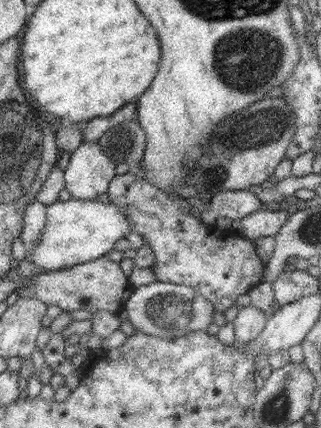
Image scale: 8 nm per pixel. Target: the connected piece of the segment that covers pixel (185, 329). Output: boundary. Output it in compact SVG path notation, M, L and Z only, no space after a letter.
M158 280L133 289L122 309L127 313L127 319L135 332L166 338L205 330L213 322L214 314L212 303L204 297L197 296L190 287L162 283Z

